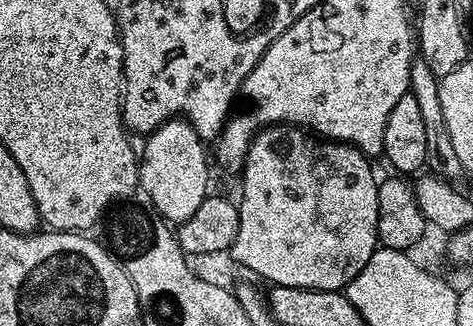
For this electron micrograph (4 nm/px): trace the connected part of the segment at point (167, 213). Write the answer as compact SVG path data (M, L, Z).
M176 119L167 121L151 133L141 145L139 157L139 189L151 200L150 208L168 223L183 222L195 211L209 194L207 180L211 173L207 170L208 146L197 135L197 131L187 121Z

